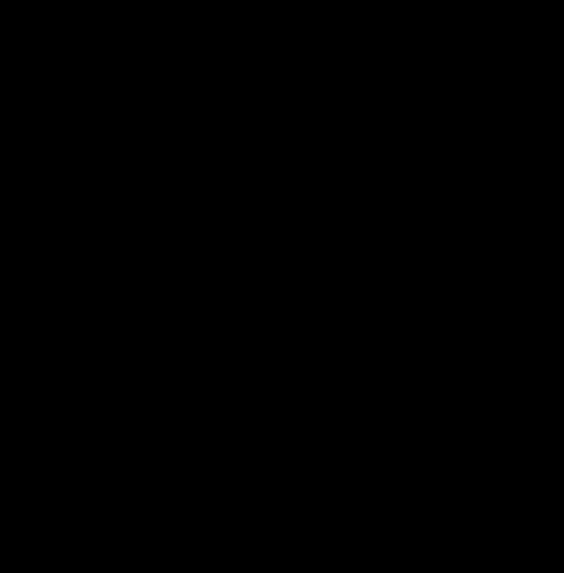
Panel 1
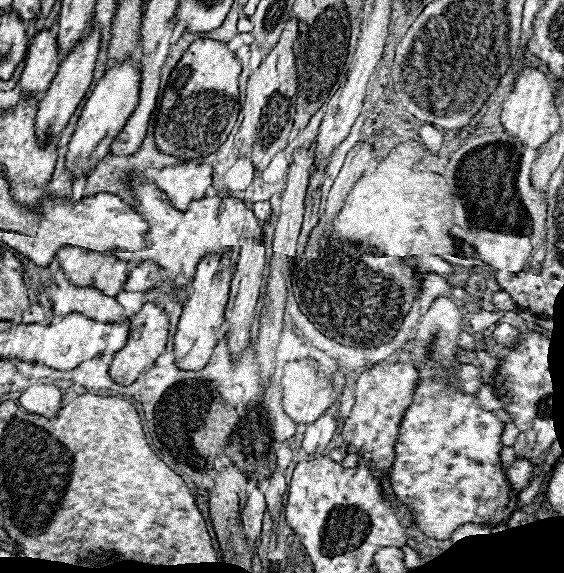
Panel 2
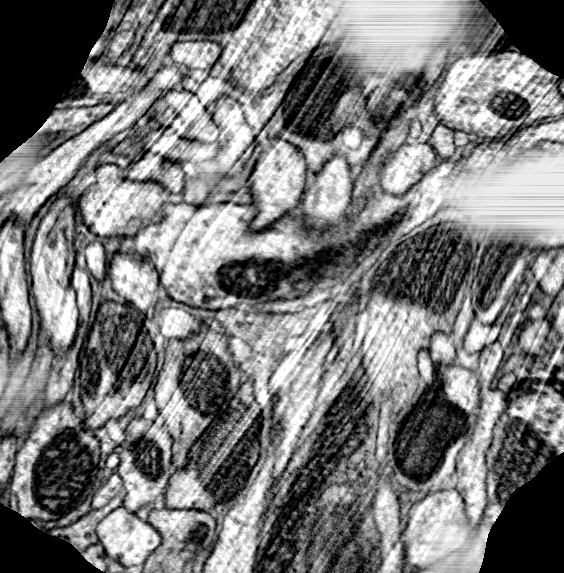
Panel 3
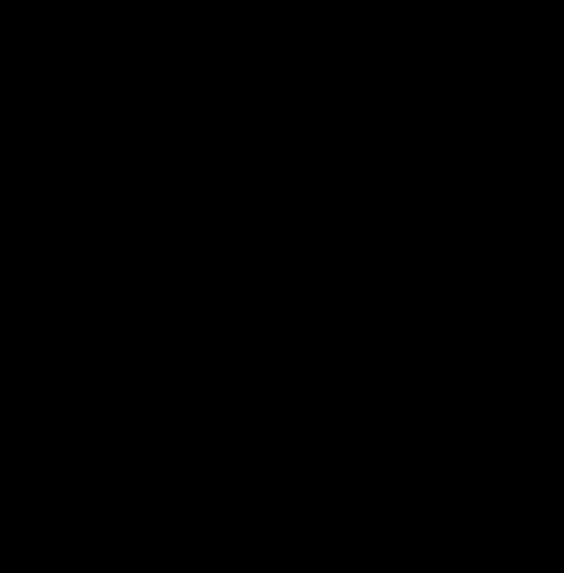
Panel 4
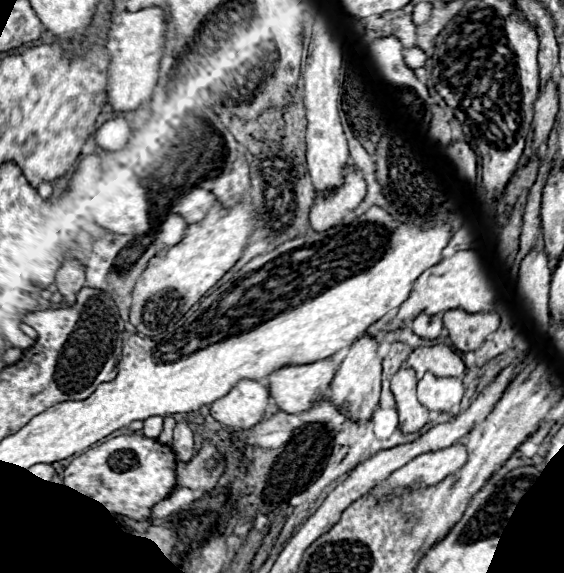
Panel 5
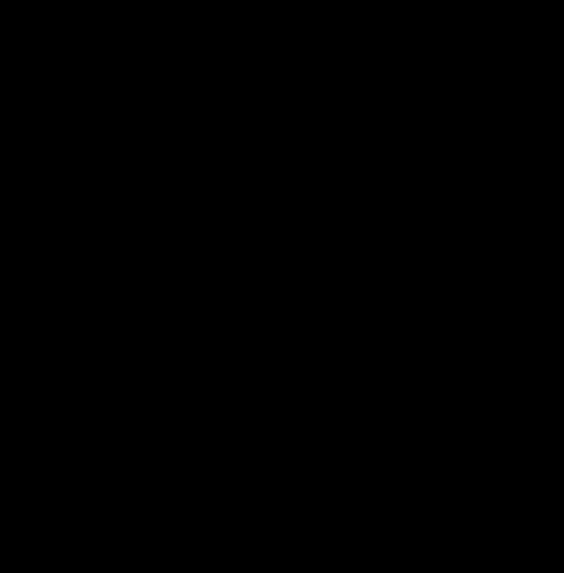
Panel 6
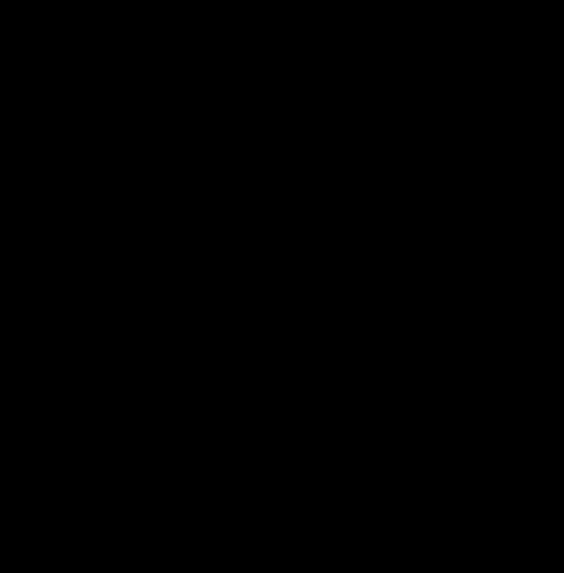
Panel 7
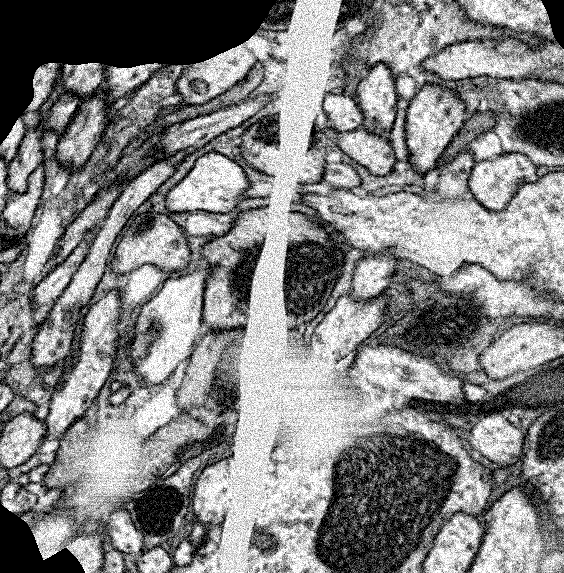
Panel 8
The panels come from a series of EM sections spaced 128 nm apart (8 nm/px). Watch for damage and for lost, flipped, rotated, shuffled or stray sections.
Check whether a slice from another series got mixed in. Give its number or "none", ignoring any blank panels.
none

